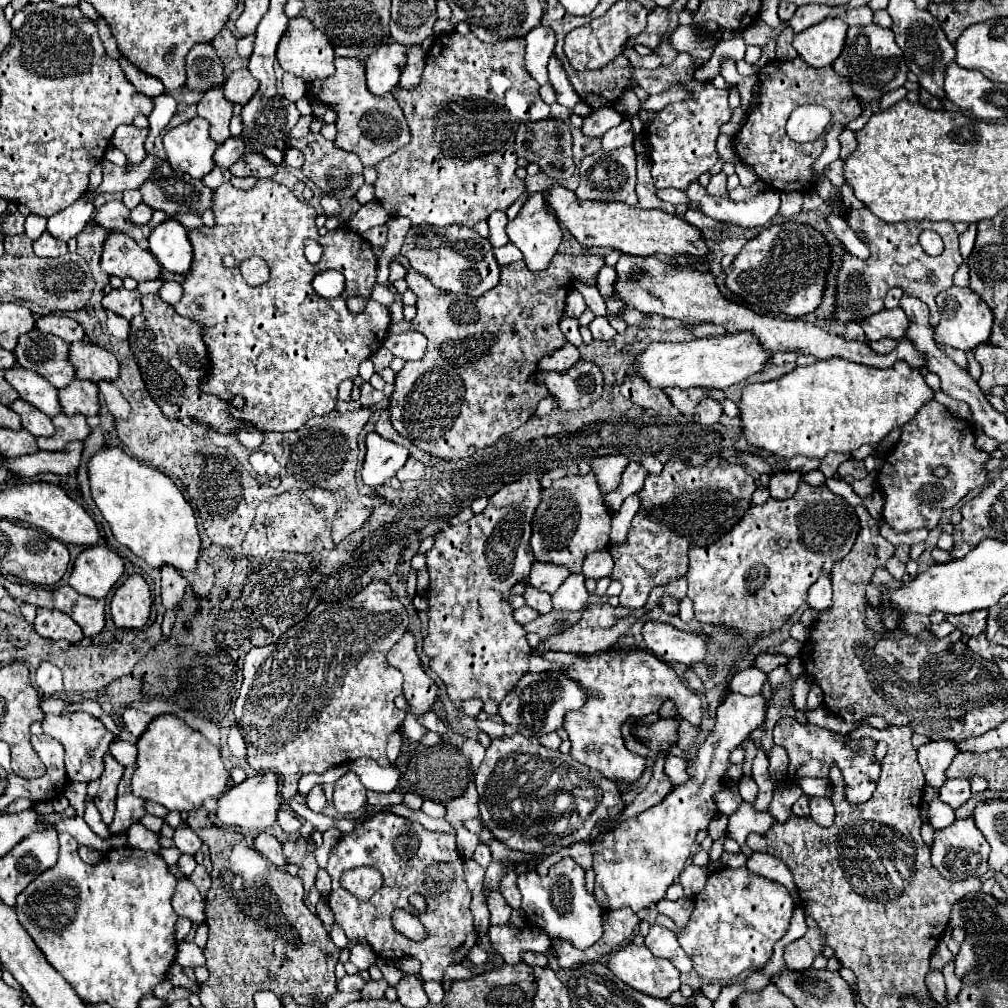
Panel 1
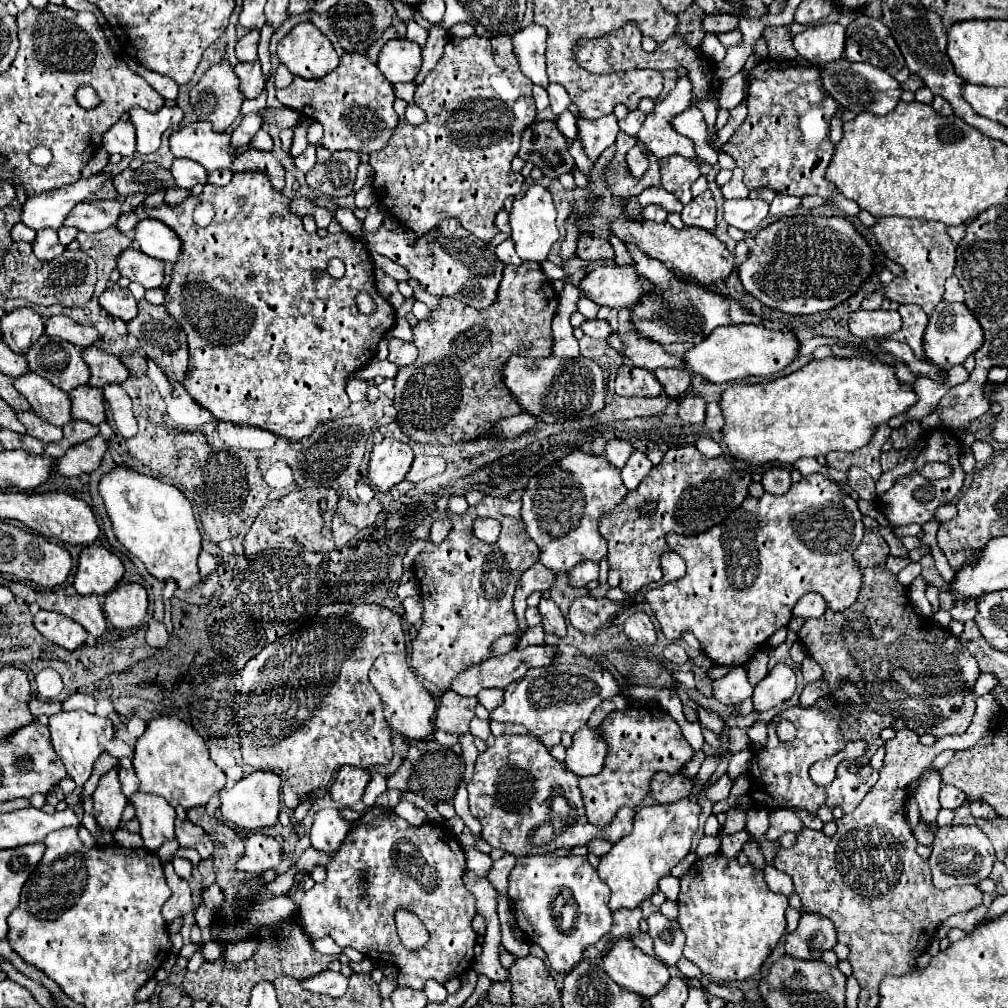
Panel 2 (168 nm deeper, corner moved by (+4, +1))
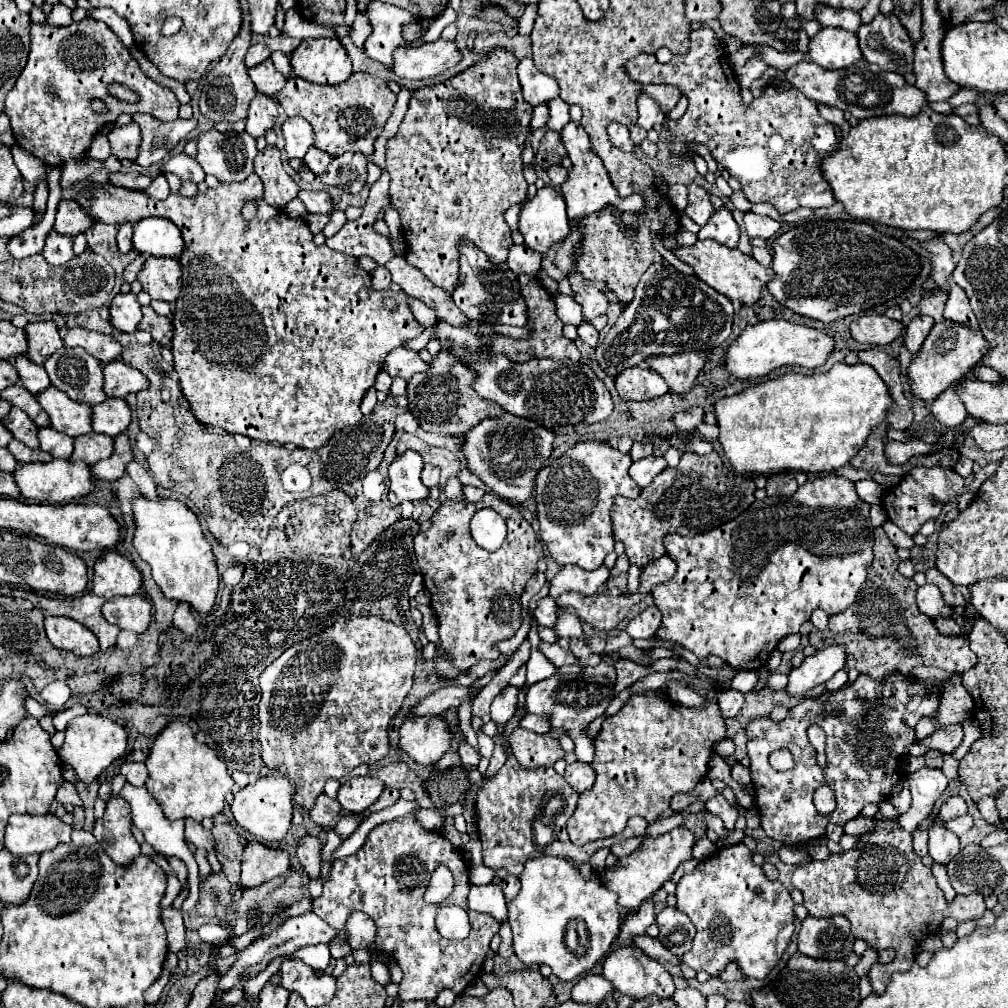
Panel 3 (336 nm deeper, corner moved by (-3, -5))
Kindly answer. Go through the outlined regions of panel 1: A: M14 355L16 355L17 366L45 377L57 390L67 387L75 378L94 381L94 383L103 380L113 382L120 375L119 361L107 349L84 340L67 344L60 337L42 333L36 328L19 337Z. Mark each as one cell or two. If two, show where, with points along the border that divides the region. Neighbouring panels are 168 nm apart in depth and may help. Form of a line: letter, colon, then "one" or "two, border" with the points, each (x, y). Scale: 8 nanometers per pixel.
A: two, border (70, 344), (68, 360), (75, 368), (76, 377)

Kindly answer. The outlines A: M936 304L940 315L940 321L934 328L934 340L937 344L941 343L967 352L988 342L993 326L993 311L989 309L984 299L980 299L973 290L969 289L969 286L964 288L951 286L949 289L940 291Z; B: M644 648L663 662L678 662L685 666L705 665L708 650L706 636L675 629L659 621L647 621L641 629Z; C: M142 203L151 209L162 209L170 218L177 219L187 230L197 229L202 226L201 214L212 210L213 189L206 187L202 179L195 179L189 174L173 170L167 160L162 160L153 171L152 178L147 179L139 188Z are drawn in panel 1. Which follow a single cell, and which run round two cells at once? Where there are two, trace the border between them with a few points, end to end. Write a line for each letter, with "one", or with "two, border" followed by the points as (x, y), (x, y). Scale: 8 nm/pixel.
A: one
B: one
C: two, border (200, 215), (188, 211), (186, 213), (173, 213), (169, 216)

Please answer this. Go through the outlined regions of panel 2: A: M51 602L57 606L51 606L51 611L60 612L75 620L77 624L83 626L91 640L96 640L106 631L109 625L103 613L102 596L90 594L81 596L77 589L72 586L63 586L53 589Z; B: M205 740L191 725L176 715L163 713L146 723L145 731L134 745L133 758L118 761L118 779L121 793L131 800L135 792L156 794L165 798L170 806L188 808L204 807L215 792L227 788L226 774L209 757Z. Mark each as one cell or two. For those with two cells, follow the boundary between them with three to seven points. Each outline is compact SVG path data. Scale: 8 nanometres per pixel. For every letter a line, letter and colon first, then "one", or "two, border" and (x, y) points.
A: one
B: two, border (132, 758), (131, 764), (134, 776), (137, 779), (138, 790)

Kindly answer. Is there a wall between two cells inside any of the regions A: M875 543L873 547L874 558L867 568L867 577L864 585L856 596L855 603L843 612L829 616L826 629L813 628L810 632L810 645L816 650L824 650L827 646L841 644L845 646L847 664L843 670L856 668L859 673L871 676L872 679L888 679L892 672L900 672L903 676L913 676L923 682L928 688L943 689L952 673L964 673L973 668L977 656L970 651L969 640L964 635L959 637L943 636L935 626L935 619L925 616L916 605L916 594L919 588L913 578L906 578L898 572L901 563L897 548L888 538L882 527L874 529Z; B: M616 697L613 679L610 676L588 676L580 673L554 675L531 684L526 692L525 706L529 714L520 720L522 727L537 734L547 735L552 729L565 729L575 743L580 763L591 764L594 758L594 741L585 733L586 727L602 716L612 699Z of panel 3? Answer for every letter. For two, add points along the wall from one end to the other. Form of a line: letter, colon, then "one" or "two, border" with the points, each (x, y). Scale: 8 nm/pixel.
A: one
B: two, border (529, 713), (544, 715), (552, 728)

